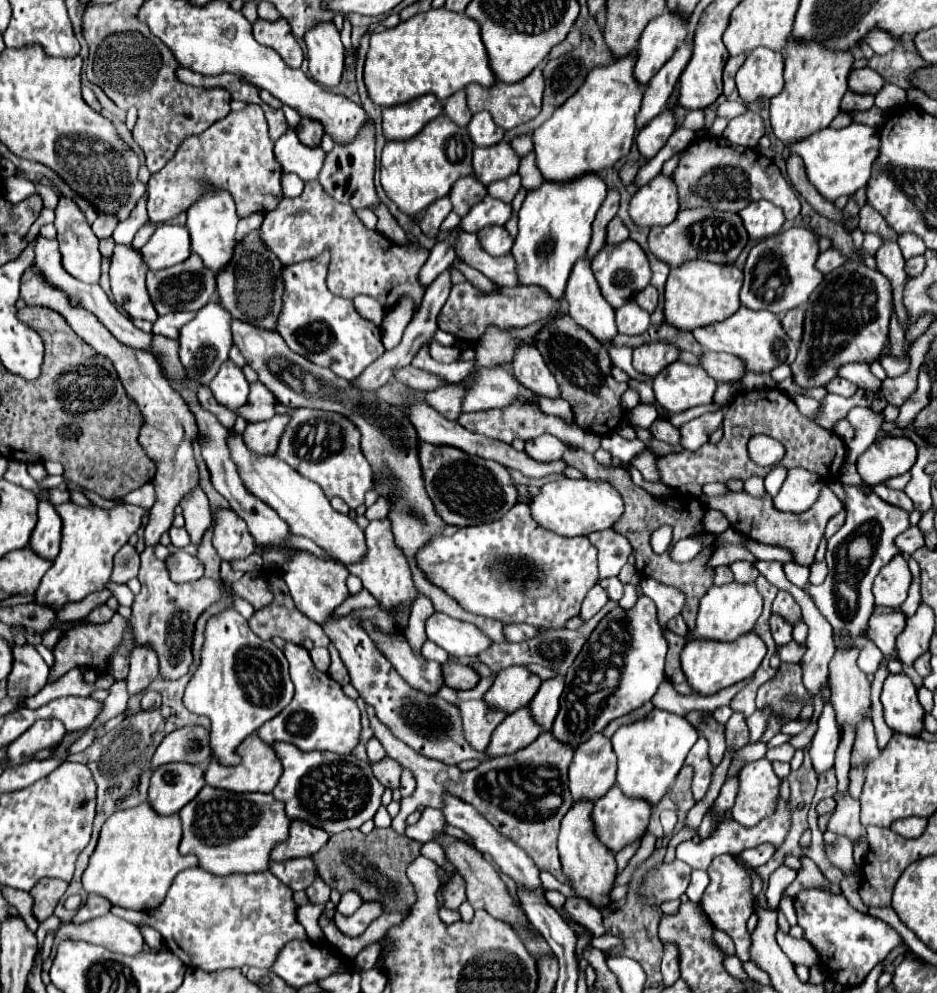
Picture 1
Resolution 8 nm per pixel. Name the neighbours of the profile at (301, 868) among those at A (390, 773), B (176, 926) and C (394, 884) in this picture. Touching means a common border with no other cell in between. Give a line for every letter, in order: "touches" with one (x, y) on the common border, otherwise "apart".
A: apart
B: touches (280, 880)
C: touches (315, 864)

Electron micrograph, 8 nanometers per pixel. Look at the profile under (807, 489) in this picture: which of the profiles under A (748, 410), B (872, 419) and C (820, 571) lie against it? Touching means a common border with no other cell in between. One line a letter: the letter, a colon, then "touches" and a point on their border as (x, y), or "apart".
A: touches (809, 471)
B: apart
C: apart

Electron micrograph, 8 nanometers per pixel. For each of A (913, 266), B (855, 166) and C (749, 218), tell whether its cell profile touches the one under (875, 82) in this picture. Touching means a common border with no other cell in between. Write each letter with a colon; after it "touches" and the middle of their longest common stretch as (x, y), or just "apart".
A: apart
B: apart
C: apart

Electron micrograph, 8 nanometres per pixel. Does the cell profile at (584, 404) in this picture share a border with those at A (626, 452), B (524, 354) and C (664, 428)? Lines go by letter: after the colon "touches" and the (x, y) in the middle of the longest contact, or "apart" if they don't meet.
A: touches (608, 433)
B: touches (548, 368)
C: apart

